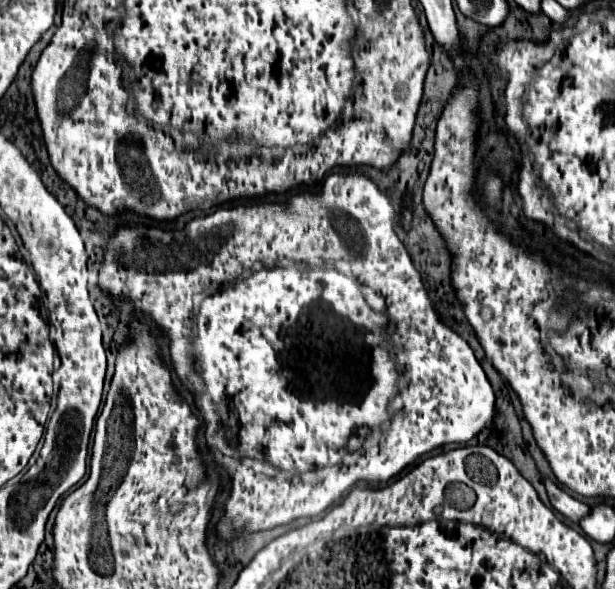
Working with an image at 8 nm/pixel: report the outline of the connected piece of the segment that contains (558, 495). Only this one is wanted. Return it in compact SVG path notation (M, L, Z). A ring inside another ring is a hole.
M546 480L546 490L548 490L548 498L550 498L550 504L562 514L566 516L568 520L572 522L580 522L584 518L584 514L590 512L590 508L586 504L582 504L580 500L572 498L570 494L566 494L562 488L558 488L554 482Z

